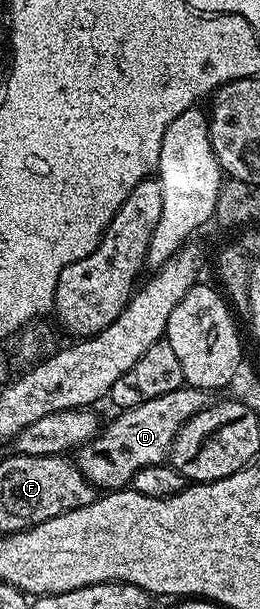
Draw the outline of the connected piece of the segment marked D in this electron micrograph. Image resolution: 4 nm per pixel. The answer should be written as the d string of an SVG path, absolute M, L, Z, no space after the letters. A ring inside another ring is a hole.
M183 387L168 391L168 395L159 395L149 403L140 403L140 407L121 410L107 429L105 426L88 444L77 450L78 470L95 490L127 488L133 482L136 471L163 464L171 456L180 427L184 427L192 415L204 411L211 403L211 390Z

